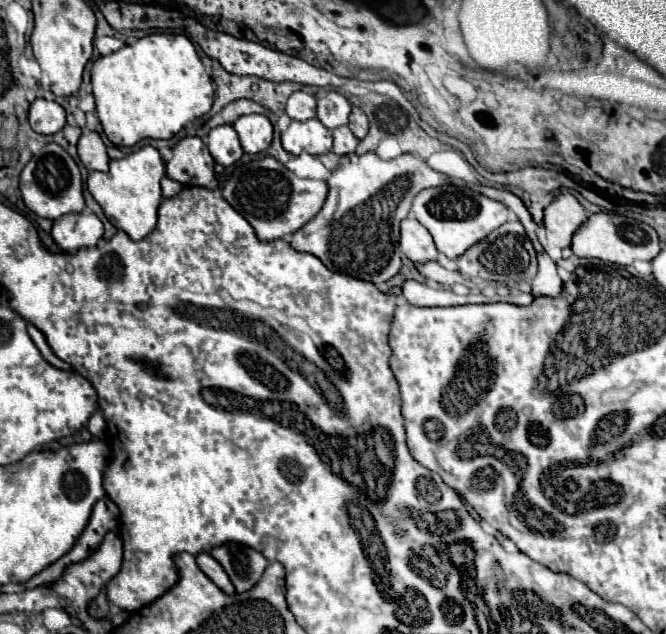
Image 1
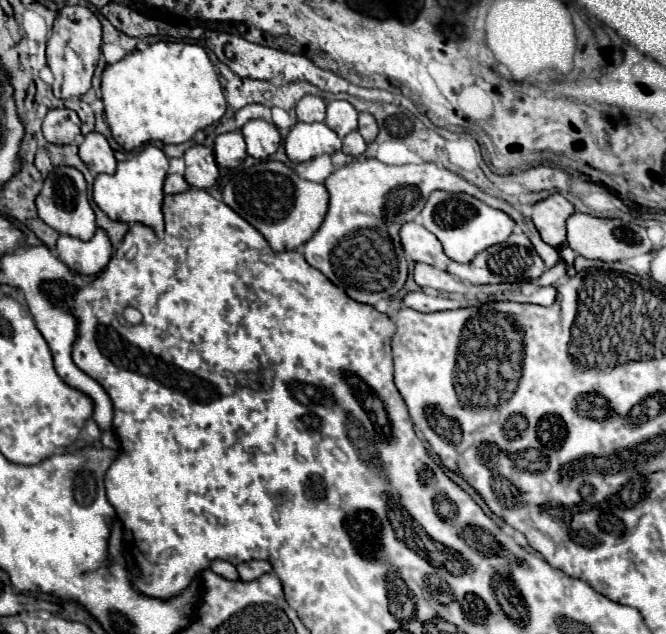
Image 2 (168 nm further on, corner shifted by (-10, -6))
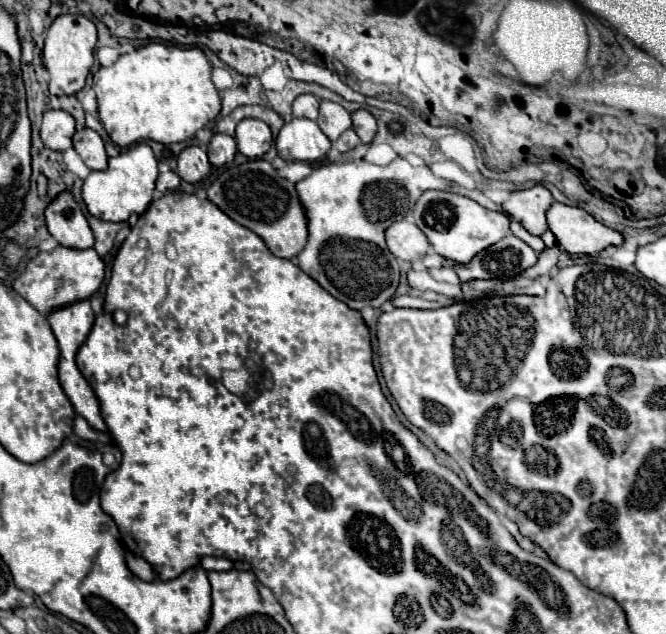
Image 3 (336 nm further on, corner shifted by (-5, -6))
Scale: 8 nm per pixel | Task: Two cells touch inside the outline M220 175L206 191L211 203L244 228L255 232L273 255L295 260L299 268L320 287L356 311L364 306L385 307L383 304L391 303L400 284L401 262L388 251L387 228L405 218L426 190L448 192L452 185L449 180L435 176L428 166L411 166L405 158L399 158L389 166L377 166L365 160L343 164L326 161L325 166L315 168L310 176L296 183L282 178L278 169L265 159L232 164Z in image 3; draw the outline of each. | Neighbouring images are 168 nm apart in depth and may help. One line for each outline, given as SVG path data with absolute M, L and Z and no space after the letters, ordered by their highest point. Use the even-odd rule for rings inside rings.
M399 158L389 166L377 166L365 160L343 164L330 164L326 161L325 166L315 168L310 176L296 182L296 192L308 220L308 239L303 250L295 257L295 263L326 292L348 307L356 311L364 306L383 308L383 304L391 303L396 294L401 272L401 262L388 251L385 236L387 228L393 222L405 218L405 214L414 208L423 192L432 189L448 192L451 185L449 180L435 176L428 166L411 166L405 158Z
M265 159L232 164L220 175L206 191L211 203L244 228L255 232L273 255L295 260L308 239L308 220L296 192L296 183L282 178L278 169Z

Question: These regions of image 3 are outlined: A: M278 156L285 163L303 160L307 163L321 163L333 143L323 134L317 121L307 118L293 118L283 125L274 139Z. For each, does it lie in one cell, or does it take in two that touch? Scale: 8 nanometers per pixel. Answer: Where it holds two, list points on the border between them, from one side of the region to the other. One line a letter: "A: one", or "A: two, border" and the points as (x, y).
A: one

